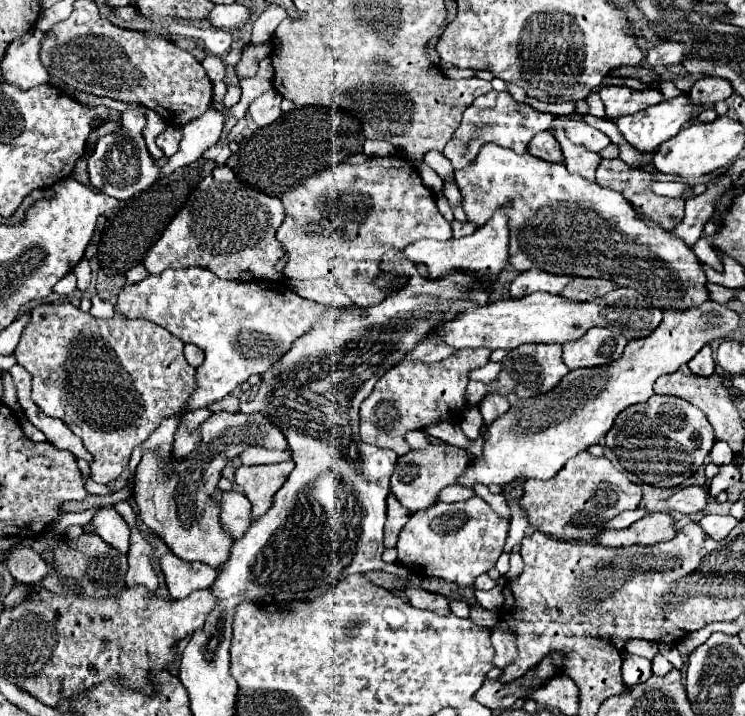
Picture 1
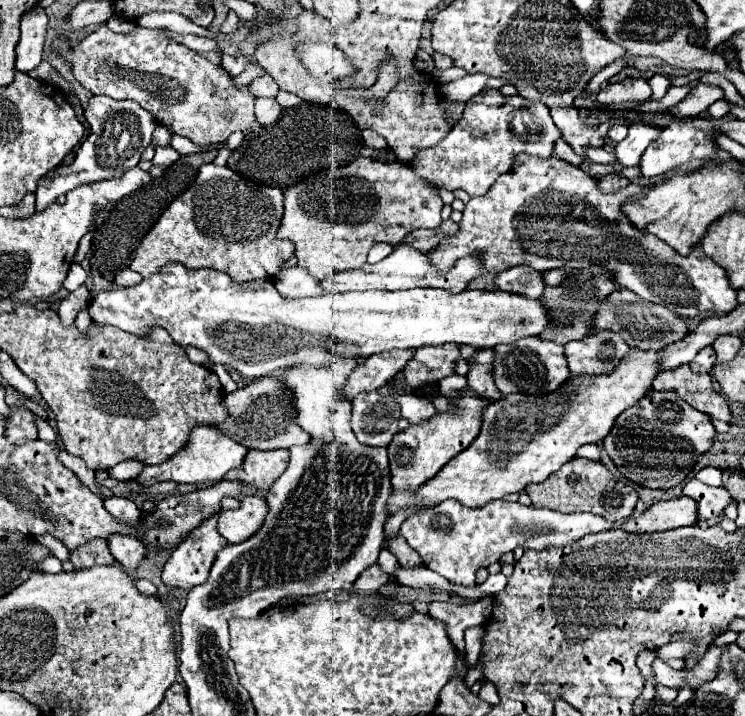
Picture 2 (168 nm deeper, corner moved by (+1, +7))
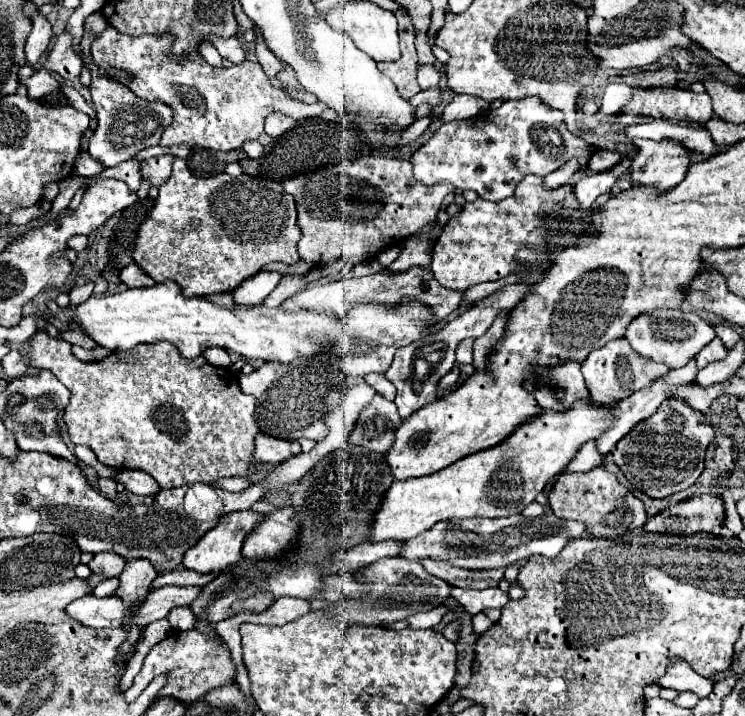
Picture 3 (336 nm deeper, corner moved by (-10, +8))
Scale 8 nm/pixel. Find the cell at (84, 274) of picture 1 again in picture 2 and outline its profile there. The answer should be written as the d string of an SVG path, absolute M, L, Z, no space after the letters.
M79 286L77 290L69 292L69 294L61 300L59 310L57 310L57 314L59 314L59 318L61 318L61 324L63 324L63 326L73 324L77 312L83 310L85 306L89 306L91 300L92 297L86 286Z

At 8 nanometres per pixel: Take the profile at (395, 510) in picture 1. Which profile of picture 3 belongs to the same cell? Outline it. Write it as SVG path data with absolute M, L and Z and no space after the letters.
M420 559L424 569L434 575L444 579L446 583L464 587L464 589L486 589L486 587L498 587L498 581L504 577L504 569L492 570L469 570L452 567L448 563L432 561L432 559Z

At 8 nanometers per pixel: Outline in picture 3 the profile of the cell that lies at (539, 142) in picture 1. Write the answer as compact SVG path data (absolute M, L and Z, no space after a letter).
M600 149L600 151L594 151L586 169L590 173L596 173L596 171L606 171L608 167L612 167L616 161L620 161L620 155L618 153L612 153L612 151L606 151L606 149Z

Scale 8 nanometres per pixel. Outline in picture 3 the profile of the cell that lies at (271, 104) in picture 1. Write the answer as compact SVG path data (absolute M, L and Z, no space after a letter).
M280 111L270 113L266 119L266 133L270 137L280 137L284 131L288 131L292 127L294 127L294 119L286 113L280 113Z

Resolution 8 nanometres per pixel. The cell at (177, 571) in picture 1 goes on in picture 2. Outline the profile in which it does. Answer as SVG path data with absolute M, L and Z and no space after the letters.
M211 516L173 550L163 568L163 582L185 590L203 584L217 552L225 548L225 544L227 540L217 532L217 516Z

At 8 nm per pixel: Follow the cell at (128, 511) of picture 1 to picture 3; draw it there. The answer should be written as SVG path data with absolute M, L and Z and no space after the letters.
M38 329L28 341L26 359L36 369L52 371L70 391L70 403L64 409L64 423L74 445L90 447L98 461L116 469L142 469L150 473L162 489L188 483L212 483L220 477L248 475L252 465L254 439L258 427L254 421L256 399L244 395L238 387L238 375L230 369L210 365L202 355L184 359L176 345L136 345L130 351L114 351L102 361L80 361L72 353L72 343L54 339L46 329Z

